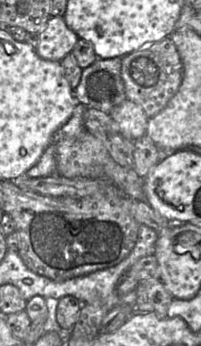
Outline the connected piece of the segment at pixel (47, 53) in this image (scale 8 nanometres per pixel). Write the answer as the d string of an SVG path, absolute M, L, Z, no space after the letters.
M51 16L39 34L36 52L45 60L60 62L72 52L79 39L76 32L67 25L64 17Z

